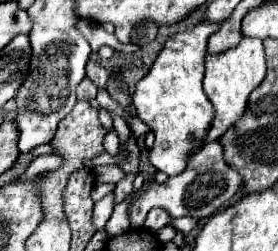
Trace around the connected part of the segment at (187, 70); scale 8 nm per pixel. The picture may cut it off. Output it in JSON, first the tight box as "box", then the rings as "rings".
{"box":[134,24,220,176],"rings":[[[198,24],[192,30],[170,36],[156,56],[150,72],[136,84],[134,106],[138,110],[138,118],[148,124],[156,136],[148,160],[156,170],[166,172],[168,176],[176,176],[186,168],[192,142],[206,134],[214,118],[214,108],[202,90],[202,78],[206,42],[208,36],[218,30],[218,26],[220,24]]]}

